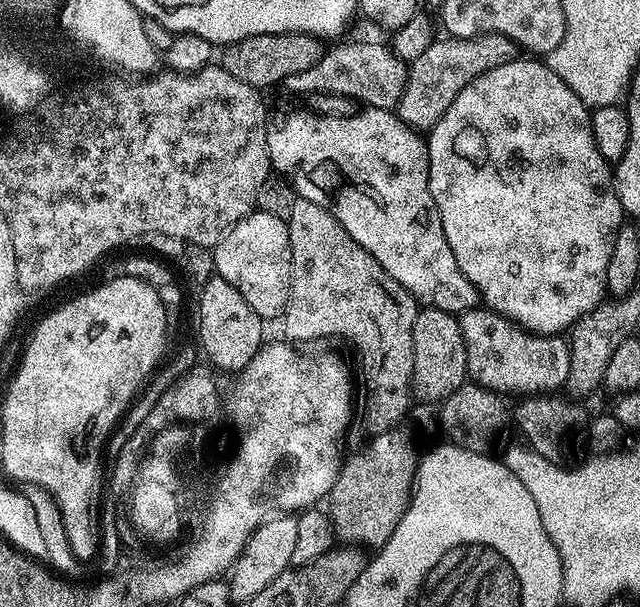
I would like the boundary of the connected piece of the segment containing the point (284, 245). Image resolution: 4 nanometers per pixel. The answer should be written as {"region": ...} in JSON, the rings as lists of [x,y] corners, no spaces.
{"region":[[[254,209],[253,213],[239,220],[239,224],[235,224],[235,228],[231,228],[231,232],[227,232],[217,246],[212,247],[211,253],[216,277],[227,280],[227,284],[231,284],[231,288],[235,288],[239,296],[243,296],[243,300],[251,304],[251,312],[255,312],[263,320],[280,319],[284,315],[291,292],[291,268],[293,267],[289,224],[286,219],[271,216],[271,212]]]}

